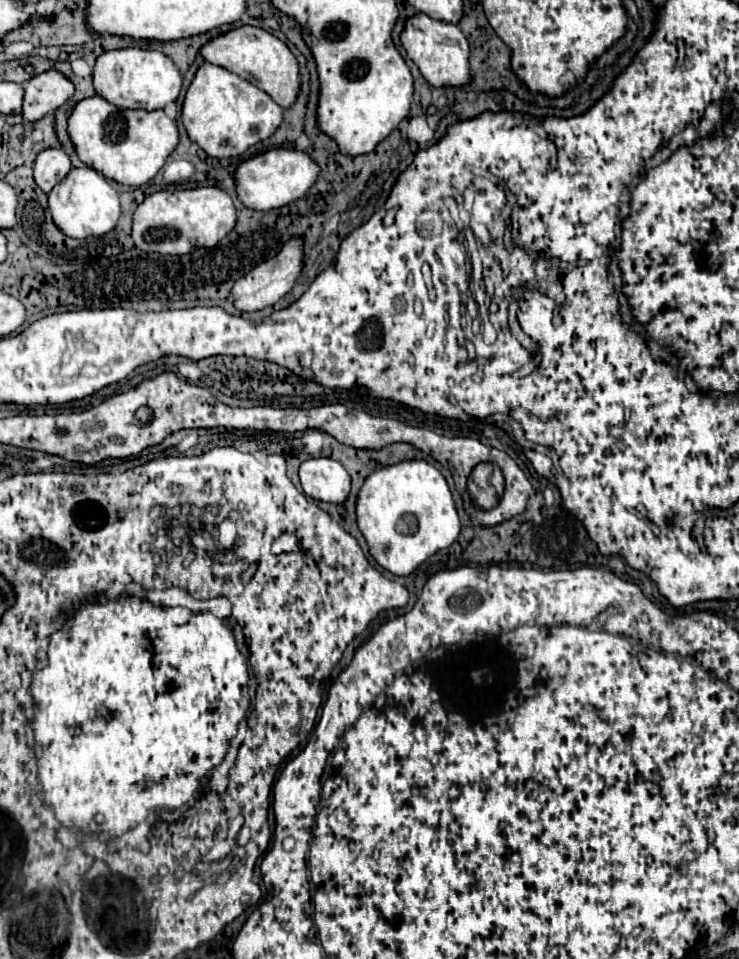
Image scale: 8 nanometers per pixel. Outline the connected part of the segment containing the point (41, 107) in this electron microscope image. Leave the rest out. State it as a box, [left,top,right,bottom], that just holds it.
[21,69,75,121]

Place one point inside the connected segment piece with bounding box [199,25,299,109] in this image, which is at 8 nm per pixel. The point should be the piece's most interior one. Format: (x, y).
(251, 52)

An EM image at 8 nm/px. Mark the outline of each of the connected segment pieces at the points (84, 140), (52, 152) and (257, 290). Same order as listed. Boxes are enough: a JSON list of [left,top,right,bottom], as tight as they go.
[[67,95,179,187],[33,149,71,193],[231,237,303,311]]

